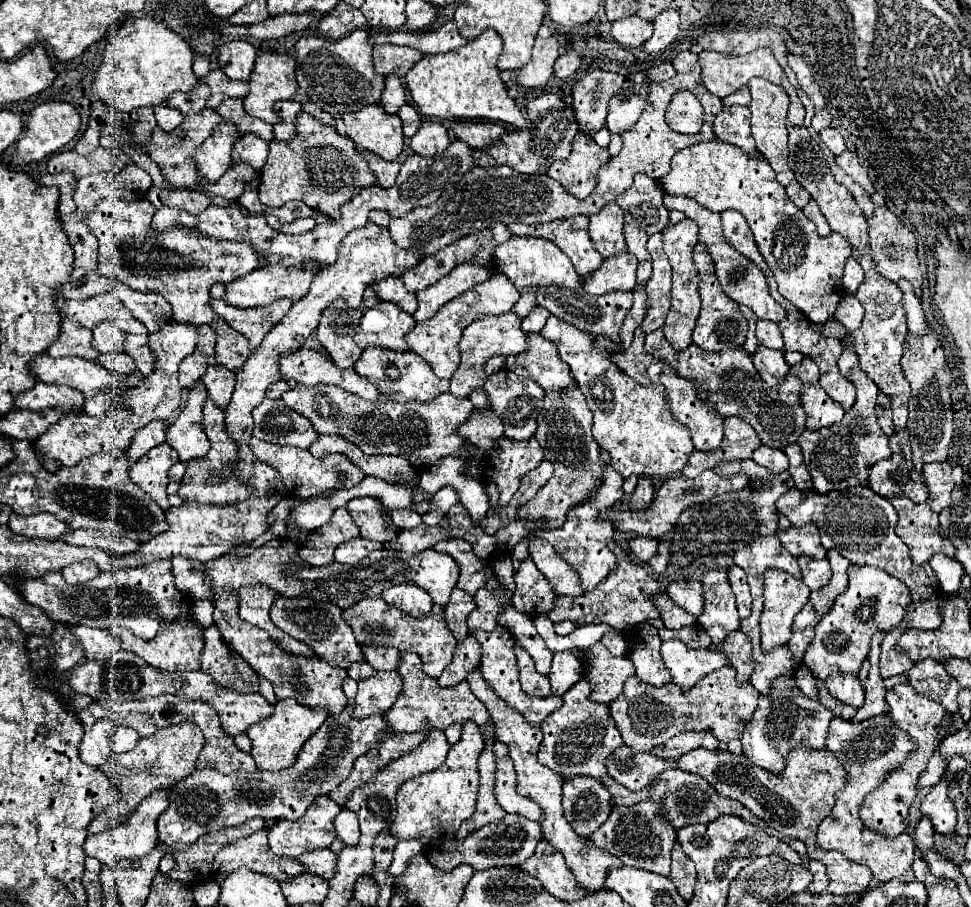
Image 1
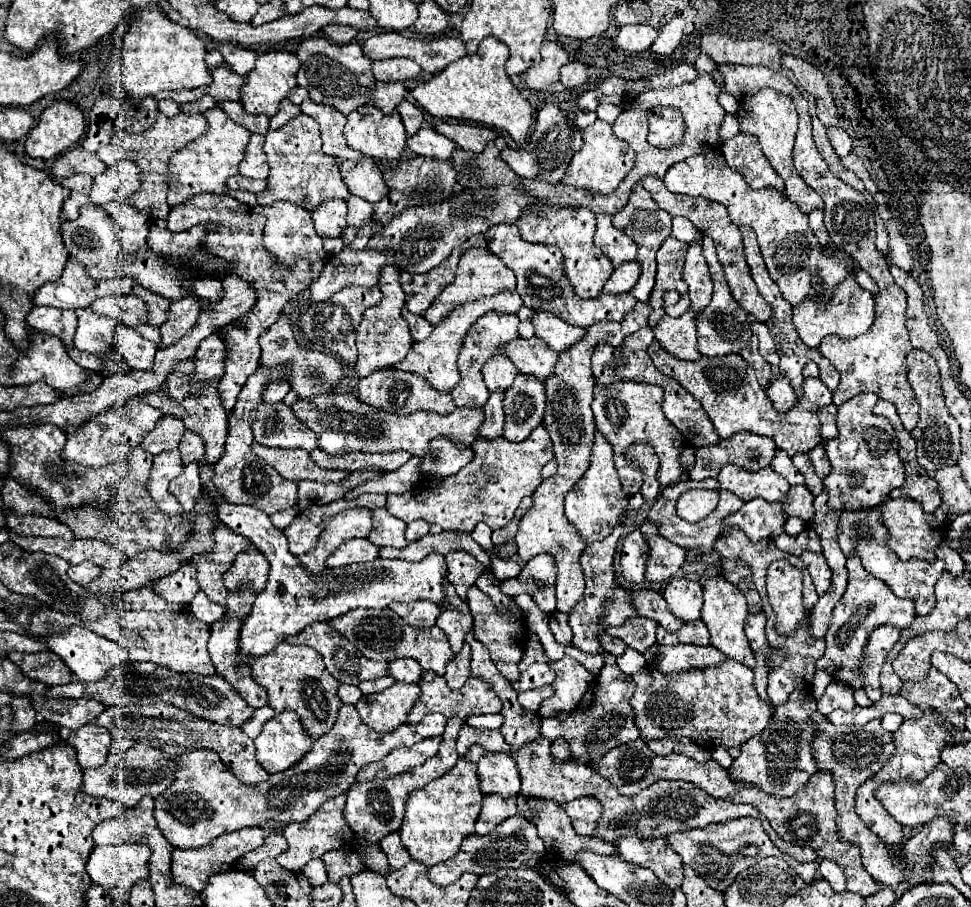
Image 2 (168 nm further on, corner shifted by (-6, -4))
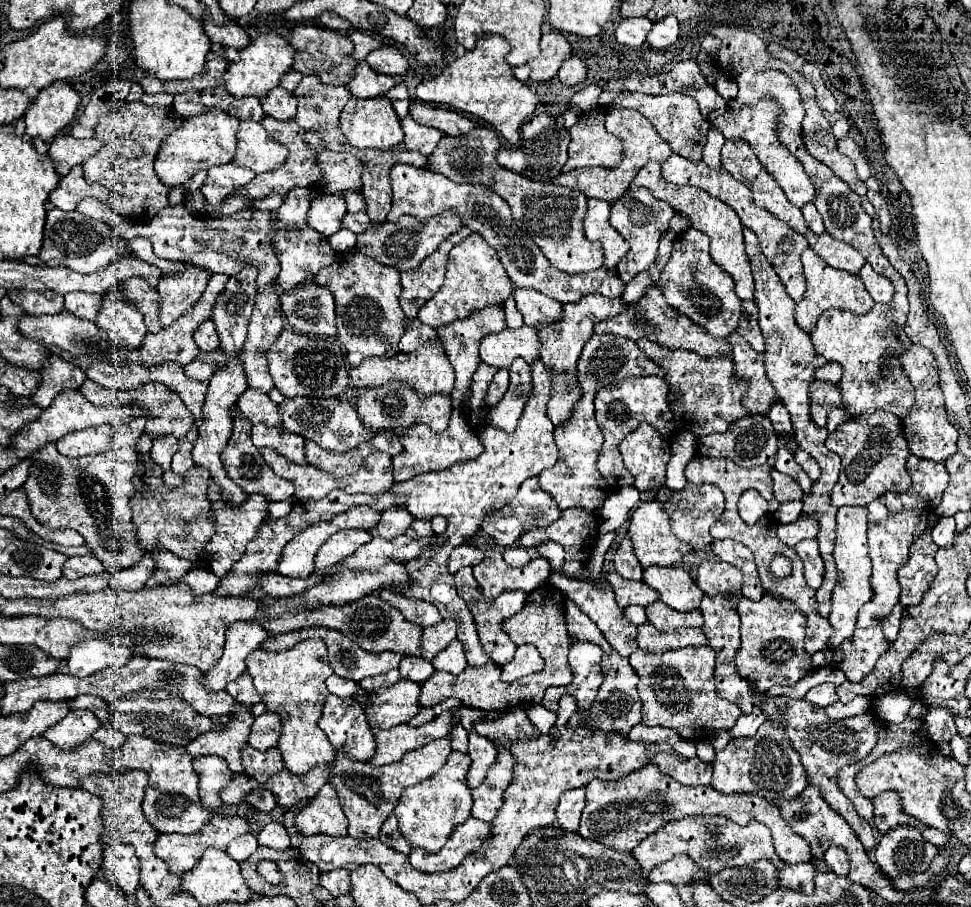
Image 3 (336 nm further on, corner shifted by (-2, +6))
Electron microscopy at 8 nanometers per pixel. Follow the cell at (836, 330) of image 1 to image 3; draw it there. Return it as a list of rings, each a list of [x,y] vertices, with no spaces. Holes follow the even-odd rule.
[[[807,248],[801,254],[801,262],[803,262],[803,274],[807,280],[807,292],[805,292],[803,300],[797,302],[797,306],[795,306],[795,322],[801,330],[813,332],[819,316],[829,308],[851,310],[853,314],[867,314],[873,308],[875,300],[869,296],[869,292],[863,286],[863,280],[857,274],[827,266],[811,248]]]

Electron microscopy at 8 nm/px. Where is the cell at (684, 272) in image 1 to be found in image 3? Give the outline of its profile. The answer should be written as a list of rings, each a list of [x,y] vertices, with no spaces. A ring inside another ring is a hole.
[[[651,286],[647,290],[647,298],[643,298],[643,302],[637,302],[635,306],[627,306],[627,310],[617,316],[617,324],[615,318],[601,322],[599,326],[595,326],[595,334],[619,334],[631,340],[639,340],[639,338],[649,338],[651,342],[657,342],[659,346],[665,348],[687,348],[691,352],[697,352],[699,356],[715,356],[715,354],[731,354],[731,346],[727,340],[717,340],[705,334],[703,328],[697,328],[687,316],[679,314],[679,312],[671,312],[671,306],[665,302],[665,297],[661,288]]]

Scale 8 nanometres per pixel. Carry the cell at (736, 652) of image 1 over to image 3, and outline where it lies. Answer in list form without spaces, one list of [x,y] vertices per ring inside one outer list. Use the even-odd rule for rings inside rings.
[[[763,594],[761,600],[753,602],[741,598],[737,612],[741,616],[741,648],[735,656],[739,674],[749,680],[759,694],[765,694],[771,686],[793,686],[799,678],[813,672],[811,658],[803,650],[805,640],[805,618],[793,610],[789,602],[775,600],[773,594]]]

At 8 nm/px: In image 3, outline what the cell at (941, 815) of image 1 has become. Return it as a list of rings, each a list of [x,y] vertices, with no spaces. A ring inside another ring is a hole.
[[[901,827],[887,831],[875,848],[875,860],[889,878],[927,872],[939,852],[923,838],[919,828]]]

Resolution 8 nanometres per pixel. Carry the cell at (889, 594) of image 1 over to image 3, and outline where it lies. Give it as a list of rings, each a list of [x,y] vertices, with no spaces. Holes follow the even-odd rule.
[[[841,506],[837,512],[837,540],[833,552],[837,564],[837,584],[833,588],[833,608],[829,622],[833,626],[833,636],[829,638],[829,648],[841,646],[843,640],[851,638],[859,608],[873,598],[871,588],[871,560],[867,552],[867,508],[865,506]]]

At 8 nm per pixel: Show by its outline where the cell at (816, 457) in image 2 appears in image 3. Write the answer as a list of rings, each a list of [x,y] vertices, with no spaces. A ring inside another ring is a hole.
[[[743,228],[743,234],[745,234],[745,248],[747,248],[747,256],[749,256],[749,262],[751,262],[751,268],[753,268],[753,276],[755,276],[755,304],[759,306],[759,326],[763,330],[763,338],[765,338],[765,370],[767,370],[767,378],[771,380],[771,384],[775,386],[775,392],[777,392],[777,398],[787,406],[789,414],[791,414],[791,422],[793,424],[793,430],[795,430],[795,442],[799,444],[801,450],[809,452],[817,464],[821,466],[821,478],[813,482],[813,488],[811,488],[811,494],[807,494],[803,498],[803,514],[805,516],[811,516],[815,518],[821,526],[819,526],[819,534],[817,534],[817,540],[819,540],[819,552],[821,552],[821,558],[825,562],[825,580],[821,584],[821,588],[817,590],[817,606],[819,606],[819,614],[823,618],[829,616],[829,610],[831,610],[831,592],[835,588],[835,582],[837,582],[837,568],[835,568],[835,562],[833,562],[833,546],[835,546],[835,530],[837,530],[837,522],[835,522],[835,514],[837,514],[837,508],[831,506],[831,500],[829,500],[829,494],[837,482],[837,476],[839,476],[839,466],[841,466],[841,458],[827,450],[825,446],[825,440],[827,440],[827,430],[821,430],[813,424],[810,415],[810,398],[809,398],[809,382],[813,382],[813,370],[815,368],[821,368],[827,364],[827,360],[815,352],[813,344],[811,344],[811,338],[807,332],[799,330],[799,326],[795,324],[795,318],[793,318],[793,308],[795,308],[795,302],[791,300],[791,296],[785,292],[785,286],[781,284],[779,276],[773,272],[771,264],[765,260],[765,256],[761,254],[761,248],[759,248],[759,242],[757,242],[757,236],[749,230],[749,228]]]

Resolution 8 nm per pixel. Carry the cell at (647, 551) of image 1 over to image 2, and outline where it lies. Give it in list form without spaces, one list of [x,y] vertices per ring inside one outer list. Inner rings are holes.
[[[639,530],[627,534],[621,548],[621,574],[627,582],[643,584],[645,582],[645,560],[649,548]]]

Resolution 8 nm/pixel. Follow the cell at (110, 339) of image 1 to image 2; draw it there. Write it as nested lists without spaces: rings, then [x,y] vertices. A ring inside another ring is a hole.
[[[91,308],[77,312],[77,332],[73,338],[75,348],[85,352],[103,352],[115,346],[115,320],[95,314]]]

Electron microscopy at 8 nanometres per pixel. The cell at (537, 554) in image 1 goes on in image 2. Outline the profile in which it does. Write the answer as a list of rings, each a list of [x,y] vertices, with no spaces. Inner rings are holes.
[[[637,302],[637,306],[627,314],[625,322],[601,321],[593,324],[591,328],[585,328],[585,338],[579,340],[575,346],[571,346],[567,352],[559,354],[555,372],[551,378],[545,380],[545,390],[547,390],[547,408],[545,408],[545,418],[543,424],[553,440],[555,456],[557,456],[557,474],[543,480],[541,486],[533,494],[533,508],[523,516],[519,524],[519,532],[515,538],[517,544],[517,554],[523,562],[529,562],[533,556],[547,552],[555,558],[559,574],[555,582],[557,590],[557,610],[569,614],[571,608],[583,598],[585,590],[585,576],[583,568],[579,564],[581,552],[585,550],[583,538],[579,532],[569,524],[569,520],[563,514],[563,500],[567,492],[573,488],[575,482],[583,476],[589,456],[591,456],[591,446],[593,446],[593,432],[595,432],[595,420],[591,412],[591,402],[593,402],[593,388],[595,388],[595,378],[591,374],[591,354],[593,348],[601,342],[619,346],[627,336],[637,332],[639,328],[648,325],[648,317],[651,308],[643,302]]]

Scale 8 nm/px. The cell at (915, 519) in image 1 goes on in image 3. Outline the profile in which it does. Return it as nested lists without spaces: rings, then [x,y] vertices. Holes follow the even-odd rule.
[[[877,498],[875,502],[867,504],[869,510],[869,556],[873,562],[873,576],[871,586],[875,590],[871,602],[859,610],[857,626],[853,638],[843,642],[843,646],[835,648],[835,662],[833,666],[839,666],[839,670],[845,672],[849,682],[861,682],[875,666],[877,658],[889,648],[889,640],[883,634],[883,620],[891,614],[893,606],[899,602],[899,582],[897,582],[897,568],[907,562],[909,546],[927,532],[927,512],[925,510],[903,510],[903,512],[889,512],[883,498]]]

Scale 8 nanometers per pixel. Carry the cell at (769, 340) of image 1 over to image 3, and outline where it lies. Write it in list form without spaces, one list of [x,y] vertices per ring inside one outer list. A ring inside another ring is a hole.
[[[743,302],[743,306],[741,306],[741,322],[739,322],[737,332],[743,338],[747,338],[747,342],[757,352],[765,350],[765,340],[763,340],[763,334],[759,330],[759,324],[757,324],[757,306],[755,306],[755,302]]]

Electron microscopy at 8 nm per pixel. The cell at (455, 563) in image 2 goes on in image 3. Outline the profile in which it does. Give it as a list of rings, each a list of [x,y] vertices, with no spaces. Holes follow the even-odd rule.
[[[461,544],[457,548],[453,548],[449,560],[447,560],[447,568],[451,574],[455,574],[459,568],[463,566],[475,566],[477,562],[483,560],[483,550],[475,548],[475,546],[467,546],[467,544]]]

